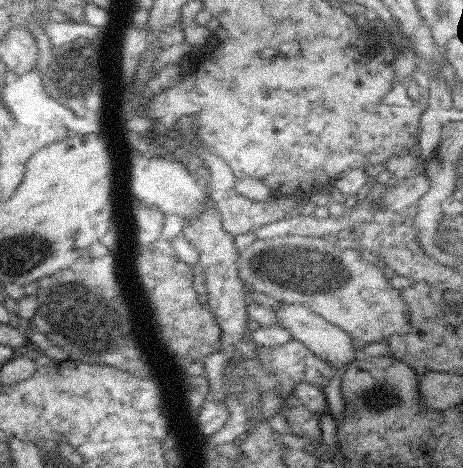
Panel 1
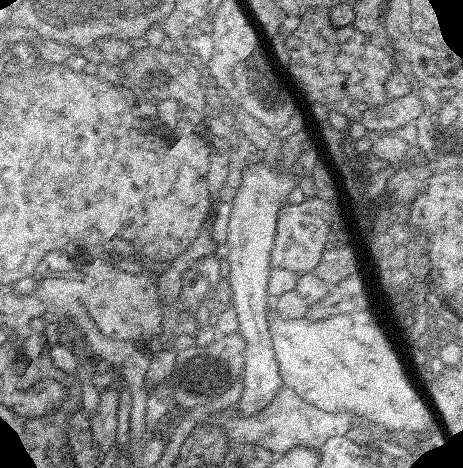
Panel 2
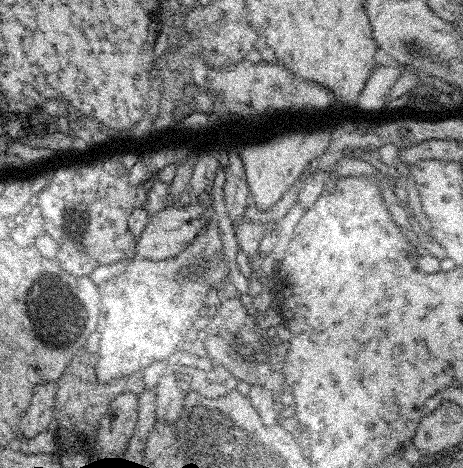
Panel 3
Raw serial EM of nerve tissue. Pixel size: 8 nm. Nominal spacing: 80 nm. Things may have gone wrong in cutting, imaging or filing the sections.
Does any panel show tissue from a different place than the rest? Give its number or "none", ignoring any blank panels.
none

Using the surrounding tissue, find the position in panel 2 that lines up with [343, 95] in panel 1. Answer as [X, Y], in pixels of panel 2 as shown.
[52, 119]

